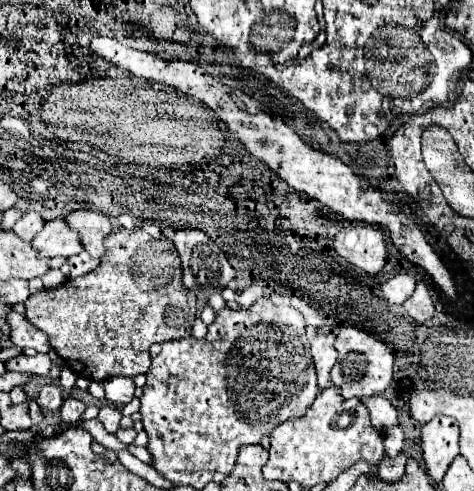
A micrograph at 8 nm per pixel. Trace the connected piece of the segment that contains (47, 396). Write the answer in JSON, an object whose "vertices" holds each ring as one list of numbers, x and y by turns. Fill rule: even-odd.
{"vertices":[[50,384,50,386,44,386,40,390,40,394,36,396,36,402,42,410,50,410,50,412,58,412,60,406,62,406,62,400,64,400,64,394,62,390,56,386,56,384]]}

